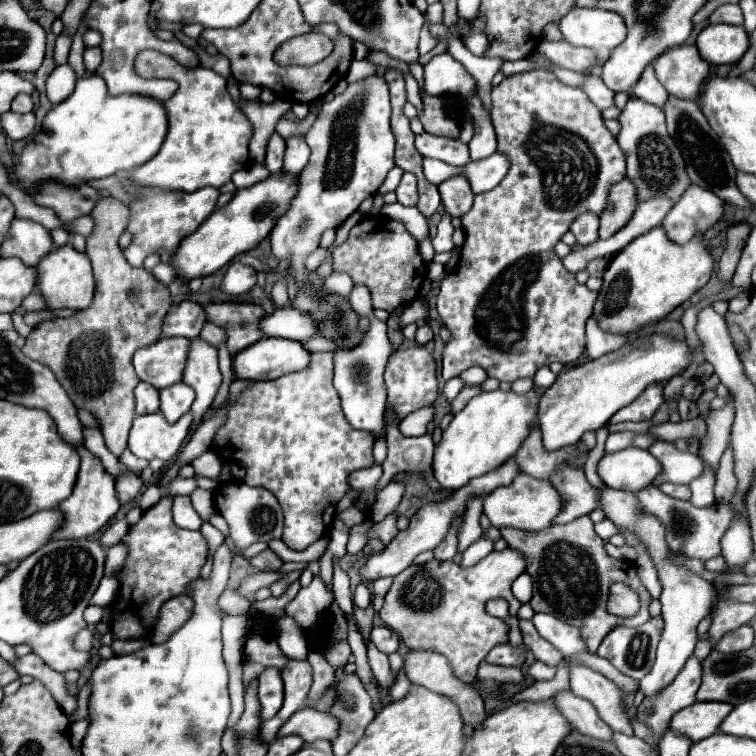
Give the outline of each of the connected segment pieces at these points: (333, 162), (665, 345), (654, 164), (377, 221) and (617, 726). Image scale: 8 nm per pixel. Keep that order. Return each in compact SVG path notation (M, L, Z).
M371 74L365 80L349 84L341 94L333 96L329 102L321 104L321 110L317 114L317 120L313 122L311 130L307 132L305 140L311 146L311 158L307 168L301 172L301 184L299 192L285 216L281 216L269 236L271 240L271 252L277 260L289 260L287 274L293 276L295 284L301 288L309 282L309 270L305 268L305 260L311 252L319 248L321 234L325 230L339 228L357 208L359 204L377 194L379 186L383 184L387 172L395 166L393 152L395 152L395 136L389 128L389 88L383 76Z
M641 336L635 342L601 356L599 360L589 360L581 368L571 368L563 372L555 384L541 396L537 406L537 426L541 430L543 448L547 452L561 450L581 440L587 430L597 430L609 422L609 418L631 404L649 384L667 382L675 374L681 374L691 364L691 350L687 342L677 342L667 336Z
M629 96L625 108L617 116L617 122L621 126L617 134L617 142L627 156L627 178L631 178L633 184L639 188L639 200L647 200L663 194L677 202L679 196L683 196L683 192L691 184L691 180L687 180L685 162L677 144L667 134L663 110L635 96Z
M377 214L355 224L349 238L333 250L333 272L345 272L355 284L367 286L373 298L373 308L395 310L399 304L411 302L419 296L421 284L427 276L427 264L419 254L417 240L405 226L399 220Z
M565 658L565 666L569 670L571 692L575 696L591 700L591 704L597 708L599 716L613 730L633 736L633 728L619 704L619 700L621 700L619 688L615 688L615 684L611 684L611 680L607 680L603 674L587 668L585 664L577 664L577 662L571 662Z

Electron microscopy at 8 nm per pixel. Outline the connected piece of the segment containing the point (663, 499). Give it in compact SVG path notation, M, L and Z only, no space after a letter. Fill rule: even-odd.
M649 486L643 492L637 492L639 502L647 512L653 516L659 516L667 524L667 542L671 544L671 550L683 552L687 558L715 558L721 554L721 536L727 532L731 520L733 520L733 510L731 504L721 504L715 502L711 508L695 508L691 502L683 502L677 498L671 498L663 494L657 486Z

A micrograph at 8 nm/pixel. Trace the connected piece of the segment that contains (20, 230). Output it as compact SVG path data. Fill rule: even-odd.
M15 218L7 240L1 244L1 258L17 256L27 266L37 266L39 260L55 248L51 234L33 220Z

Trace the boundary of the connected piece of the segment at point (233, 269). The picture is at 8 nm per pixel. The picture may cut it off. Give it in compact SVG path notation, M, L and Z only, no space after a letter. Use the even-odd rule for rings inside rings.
M231 262L221 280L221 292L225 292L227 296L241 296L249 292L255 284L257 284L257 272L251 266Z

